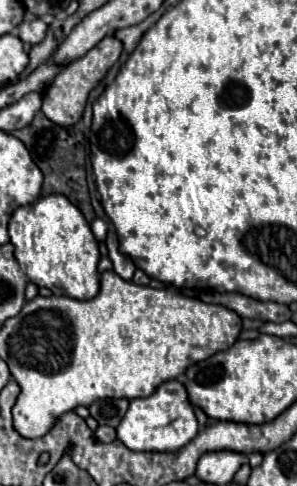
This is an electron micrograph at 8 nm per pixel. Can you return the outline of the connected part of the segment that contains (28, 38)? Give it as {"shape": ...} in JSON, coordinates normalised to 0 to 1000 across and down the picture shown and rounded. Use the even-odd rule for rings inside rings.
{"shape":[[[94,35],[61,51],[61,76],[88,88],[121,93],[148,80],[155,60],[162,60],[162,51],[135,35]]]}

